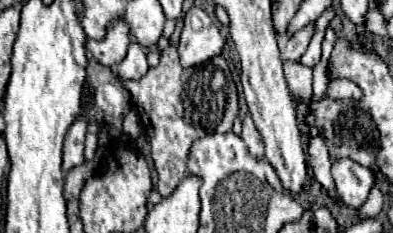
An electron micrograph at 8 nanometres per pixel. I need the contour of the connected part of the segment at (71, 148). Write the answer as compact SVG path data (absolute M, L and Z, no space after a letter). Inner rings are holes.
M76 119L70 127L70 131L66 133L64 139L64 153L62 153L62 169L70 171L78 165L84 163L84 135L86 135L86 121Z

